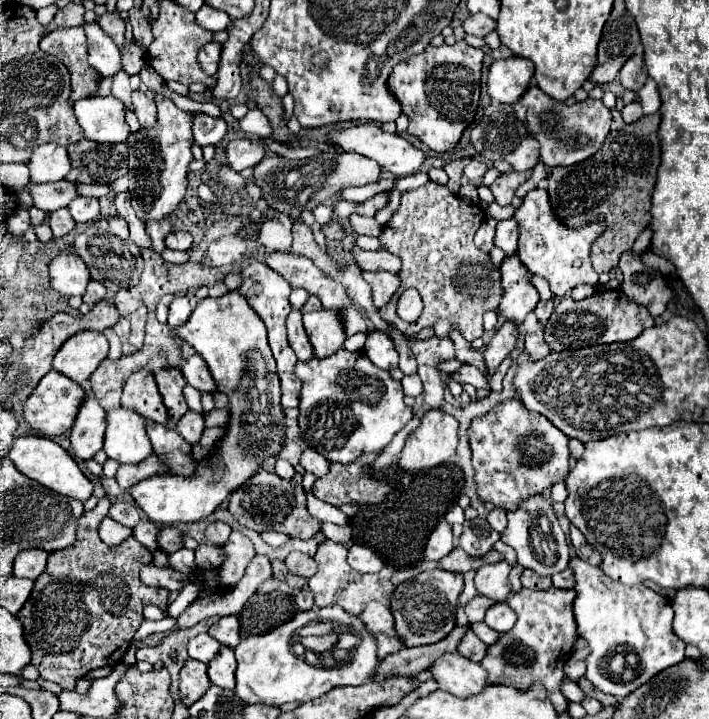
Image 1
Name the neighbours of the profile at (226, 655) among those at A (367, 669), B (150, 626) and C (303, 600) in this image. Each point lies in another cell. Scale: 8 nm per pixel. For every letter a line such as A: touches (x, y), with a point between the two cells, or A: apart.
A: touches (235, 669)
B: apart
C: apart

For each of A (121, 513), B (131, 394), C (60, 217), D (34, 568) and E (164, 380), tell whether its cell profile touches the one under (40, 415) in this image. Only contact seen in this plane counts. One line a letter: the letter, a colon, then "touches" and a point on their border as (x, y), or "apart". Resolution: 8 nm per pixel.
A: apart
B: apart
C: apart
D: apart
E: apart

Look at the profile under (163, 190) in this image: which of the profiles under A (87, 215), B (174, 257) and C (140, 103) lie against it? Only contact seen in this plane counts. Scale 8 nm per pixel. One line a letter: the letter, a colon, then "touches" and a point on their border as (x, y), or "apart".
A: apart
B: apart
C: touches (157, 115)

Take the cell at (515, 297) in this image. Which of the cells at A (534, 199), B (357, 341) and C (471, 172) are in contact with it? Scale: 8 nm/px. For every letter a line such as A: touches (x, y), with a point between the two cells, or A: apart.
A: touches (524, 263)
B: apart
C: apart

